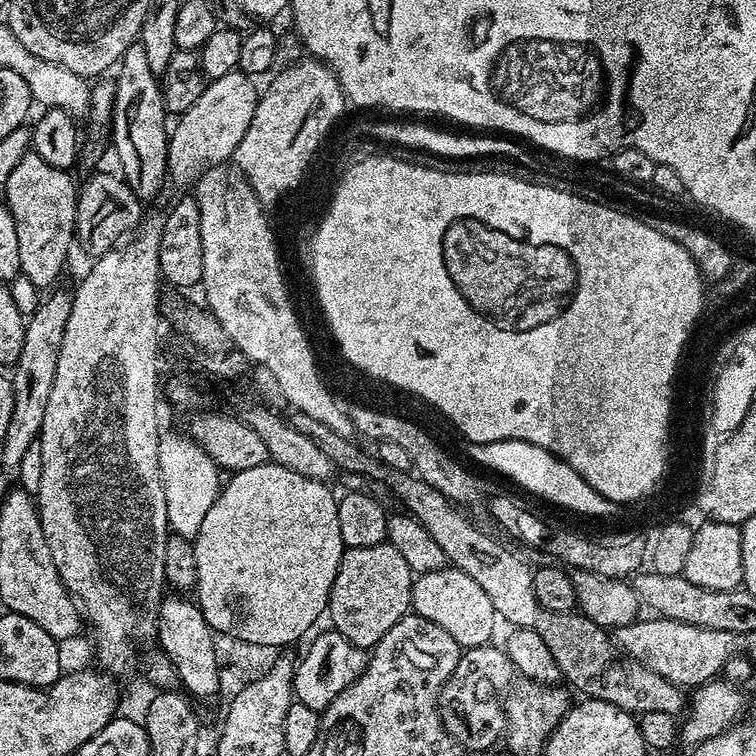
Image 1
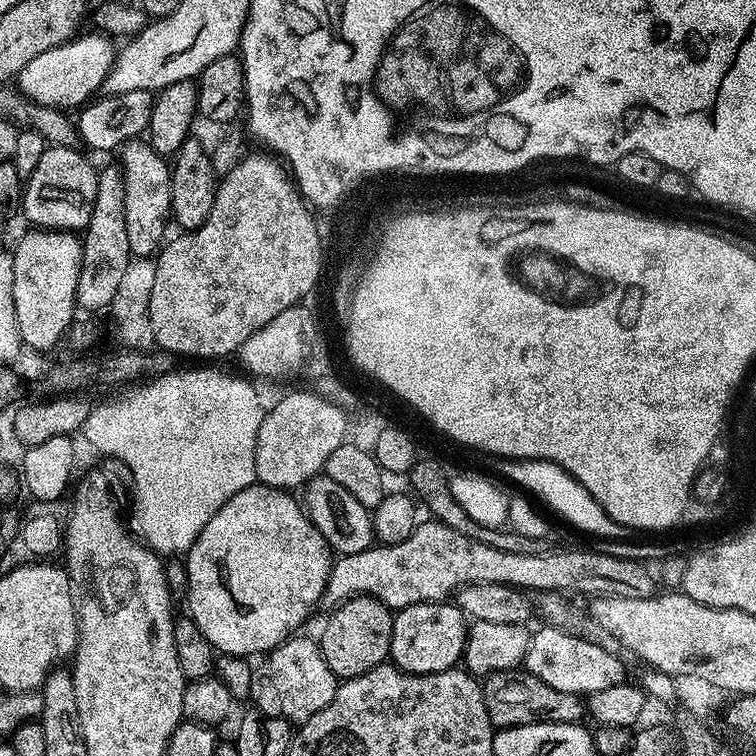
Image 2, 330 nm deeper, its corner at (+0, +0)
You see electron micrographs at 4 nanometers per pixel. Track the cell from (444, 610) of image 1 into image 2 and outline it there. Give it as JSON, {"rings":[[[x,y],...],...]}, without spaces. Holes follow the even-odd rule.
{"rings":[[[433,602],[406,606],[392,617],[391,663],[410,674],[434,674],[455,668],[461,663],[466,636],[466,617],[455,603]]]}

